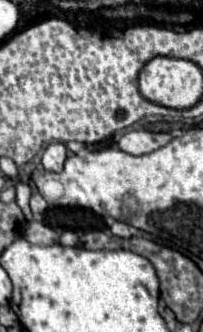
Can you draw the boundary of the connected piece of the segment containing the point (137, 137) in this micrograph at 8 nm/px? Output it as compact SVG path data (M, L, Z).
M128 131L118 139L118 147L130 155L144 155L150 151L160 149L170 141L170 135L166 133L152 133L152 131Z

